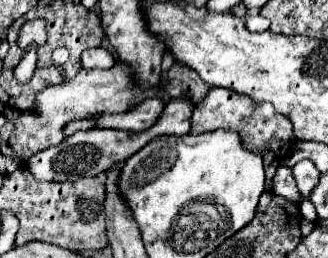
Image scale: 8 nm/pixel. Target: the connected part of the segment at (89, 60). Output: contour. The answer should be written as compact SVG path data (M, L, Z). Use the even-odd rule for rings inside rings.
M93 47L93 49L87 49L87 51L83 51L83 55L81 55L81 65L83 65L83 69L109 69L111 65L115 63L115 59L113 59L113 55L107 51L107 49L103 49L103 47Z

